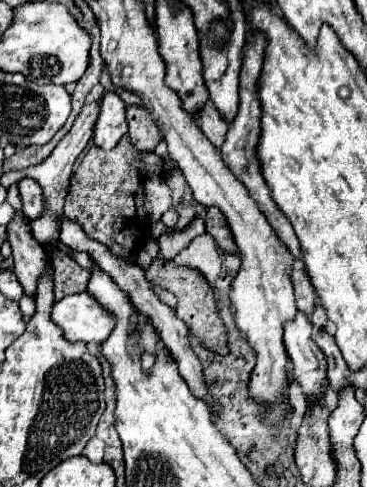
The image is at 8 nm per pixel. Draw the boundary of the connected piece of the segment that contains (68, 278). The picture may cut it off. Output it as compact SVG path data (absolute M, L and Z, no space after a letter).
M58 250L52 256L54 260L54 300L62 300L64 296L78 294L86 290L90 280L90 272L80 268L66 252Z

